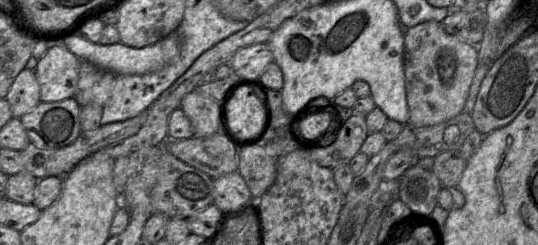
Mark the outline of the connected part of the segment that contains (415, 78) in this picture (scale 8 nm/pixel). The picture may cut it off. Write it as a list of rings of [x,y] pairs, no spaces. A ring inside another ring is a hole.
[[[427,21],[404,29],[404,73],[409,121],[404,126],[424,128],[448,121],[465,112],[465,103],[478,66],[478,47],[448,34],[442,22]]]

